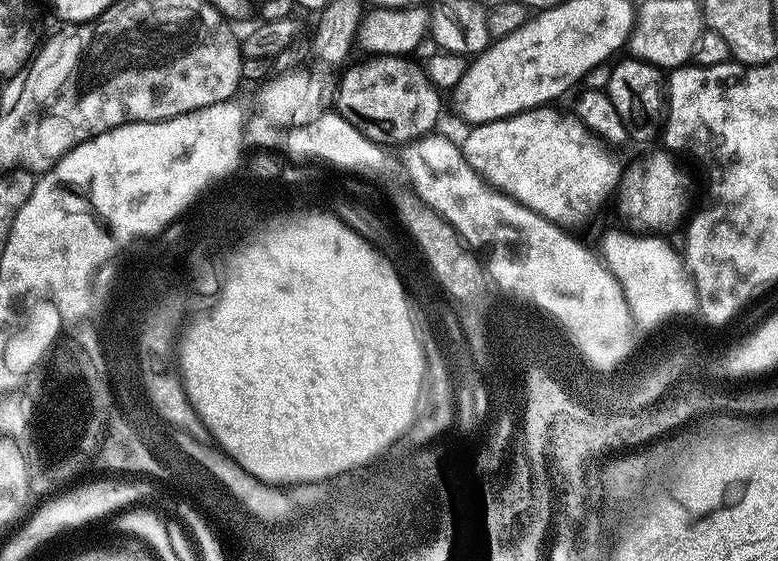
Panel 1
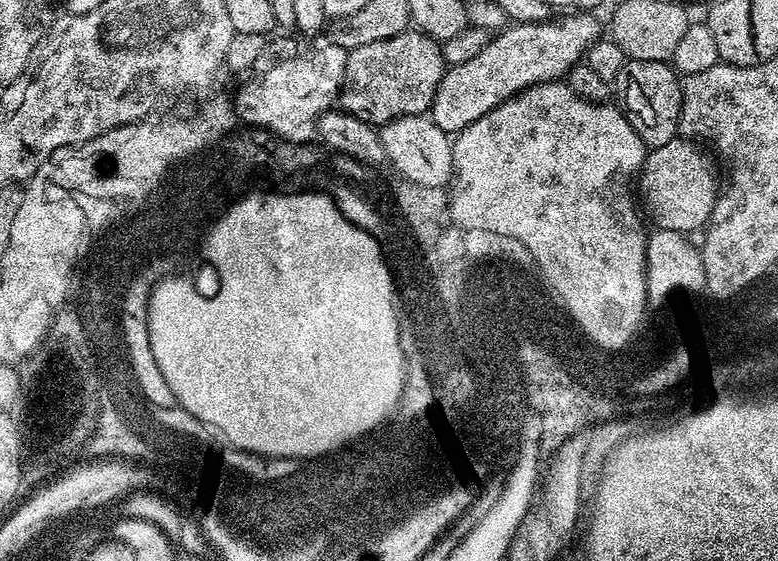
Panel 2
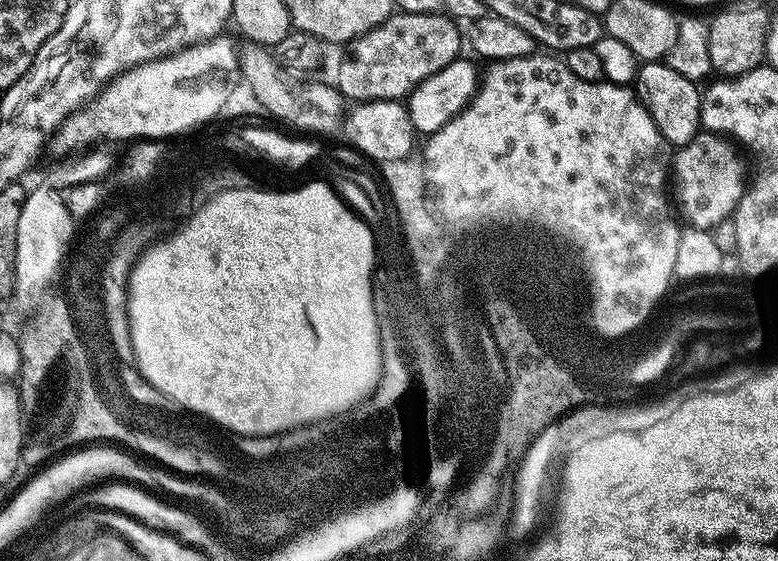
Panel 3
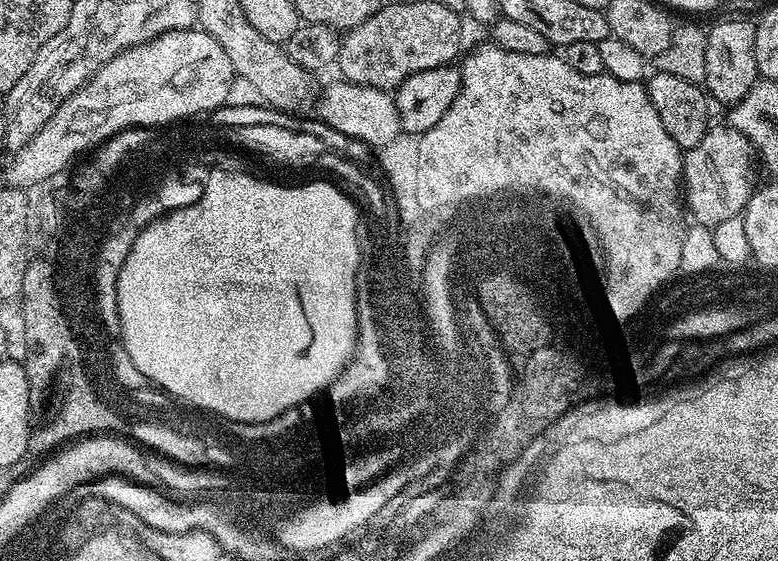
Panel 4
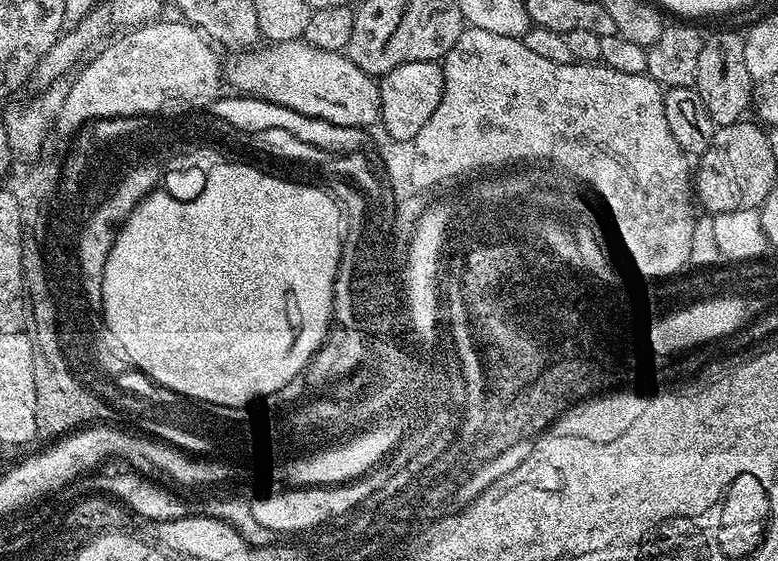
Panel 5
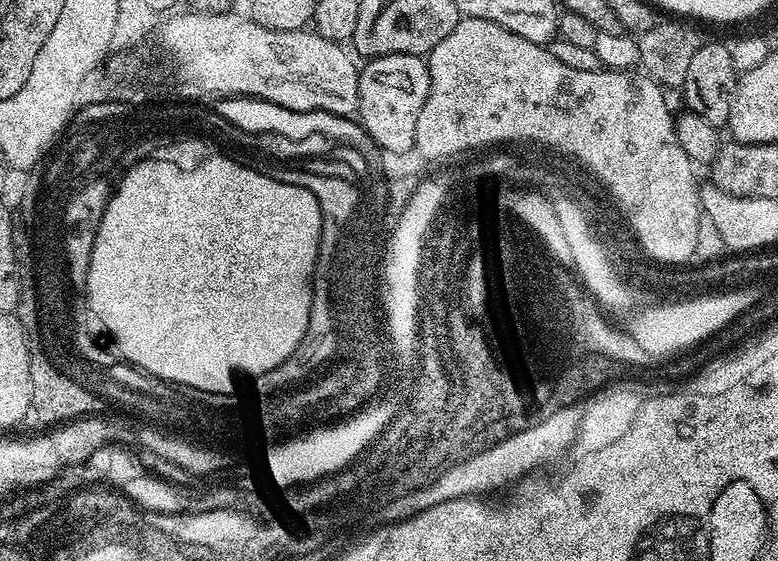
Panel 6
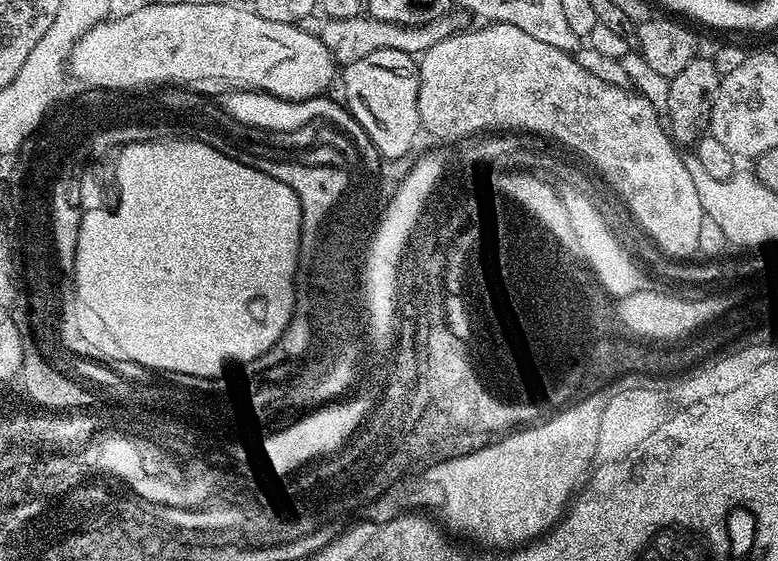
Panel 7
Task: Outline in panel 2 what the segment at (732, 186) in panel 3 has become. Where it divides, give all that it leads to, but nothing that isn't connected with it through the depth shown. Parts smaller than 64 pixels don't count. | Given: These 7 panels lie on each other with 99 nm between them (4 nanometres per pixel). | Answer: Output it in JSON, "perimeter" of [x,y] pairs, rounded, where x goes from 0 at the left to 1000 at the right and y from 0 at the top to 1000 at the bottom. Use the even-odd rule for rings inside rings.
{"perimeter":[[[870,246],[856,253],[856,260],[837,266],[828,283],[826,301],[820,314],[820,342],[830,378],[833,369],[832,383],[835,392],[838,383],[844,408],[855,406],[880,417],[898,415],[915,387],[923,348],[920,307],[909,275],[898,271],[893,260],[888,248]]]}

